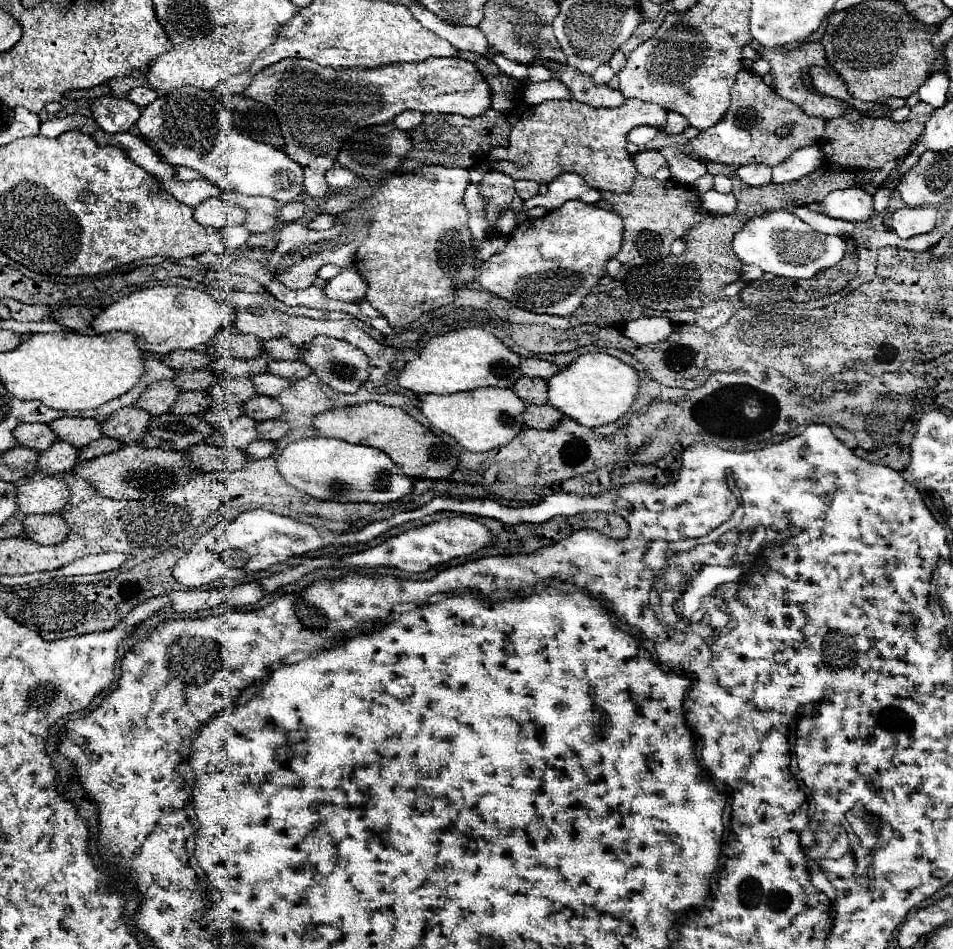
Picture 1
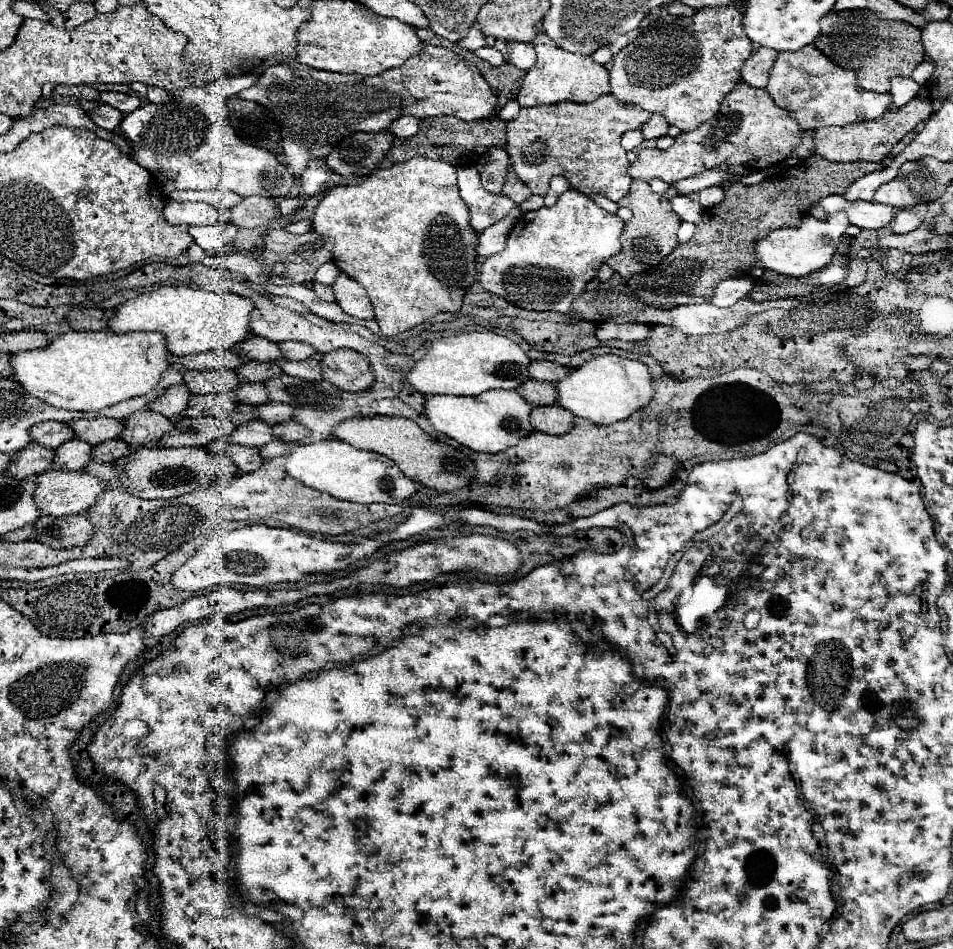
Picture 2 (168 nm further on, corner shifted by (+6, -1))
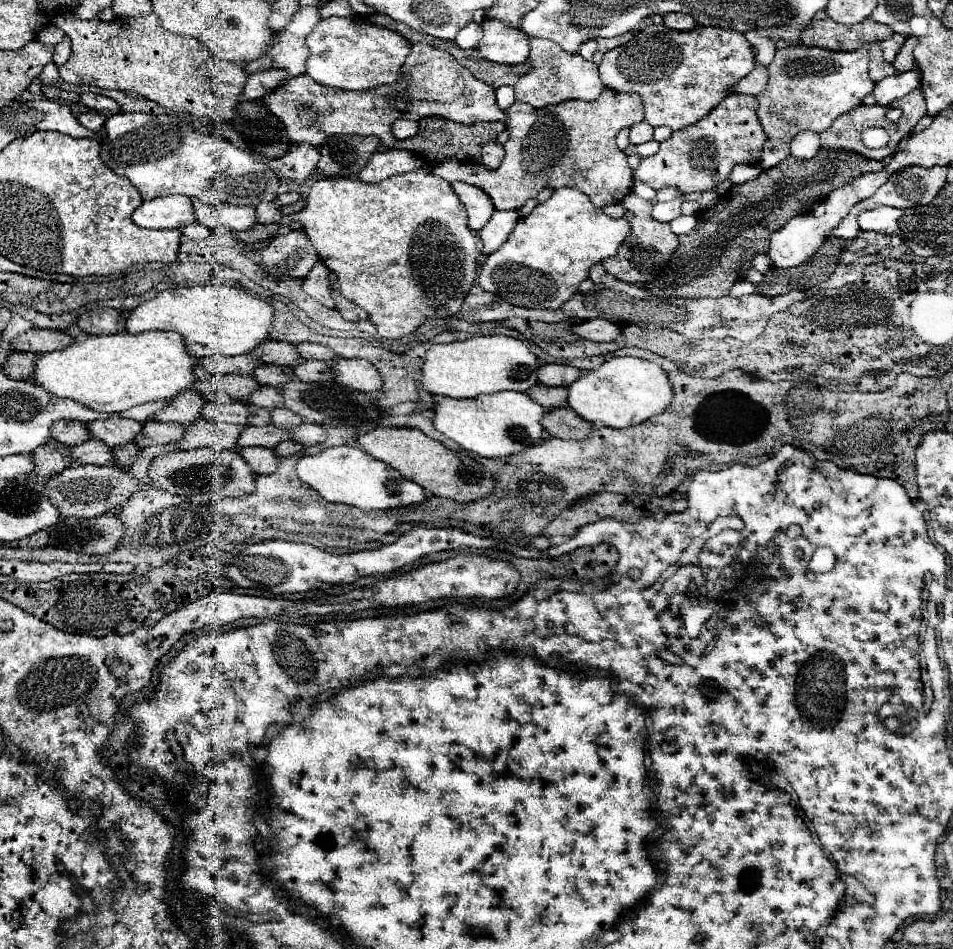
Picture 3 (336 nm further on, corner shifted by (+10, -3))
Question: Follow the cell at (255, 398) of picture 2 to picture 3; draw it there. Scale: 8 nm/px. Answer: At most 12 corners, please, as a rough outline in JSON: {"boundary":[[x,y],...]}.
{"boundary":[[261,386],[247,398],[253,406],[283,406],[279,388]]}

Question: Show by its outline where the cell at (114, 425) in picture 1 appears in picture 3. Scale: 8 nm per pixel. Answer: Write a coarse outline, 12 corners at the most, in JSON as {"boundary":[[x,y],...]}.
{"boundary":[[175,422],[145,424],[135,444],[177,444],[185,428]]}

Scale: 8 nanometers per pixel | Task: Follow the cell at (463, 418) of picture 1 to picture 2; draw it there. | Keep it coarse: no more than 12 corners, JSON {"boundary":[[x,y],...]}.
{"boundary":[[515,390],[427,396],[433,428],[475,452],[515,446],[533,426]]}

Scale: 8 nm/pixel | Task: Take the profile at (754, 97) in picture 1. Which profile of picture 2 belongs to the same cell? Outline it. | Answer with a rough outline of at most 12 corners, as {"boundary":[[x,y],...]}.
{"boundary":[[739,80],[713,120],[631,178],[671,184],[719,164],[767,170],[803,140],[793,112]]}

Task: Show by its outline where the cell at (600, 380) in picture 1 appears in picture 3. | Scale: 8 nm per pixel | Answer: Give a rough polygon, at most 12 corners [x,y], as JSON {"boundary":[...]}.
{"boundary":[[613,356],[569,386],[595,426],[627,428],[673,402],[665,370]]}

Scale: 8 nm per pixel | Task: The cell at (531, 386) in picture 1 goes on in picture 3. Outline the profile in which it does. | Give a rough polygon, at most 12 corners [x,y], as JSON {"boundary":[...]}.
{"boundary":[[535,384],[527,394],[547,410],[567,404],[567,388]]}

